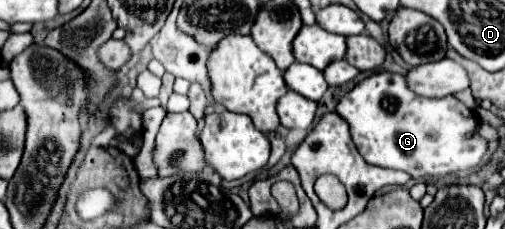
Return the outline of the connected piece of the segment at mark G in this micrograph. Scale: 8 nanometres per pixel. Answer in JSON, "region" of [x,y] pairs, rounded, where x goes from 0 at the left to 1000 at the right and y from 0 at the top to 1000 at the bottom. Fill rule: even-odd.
{"region":[[[745,314],[701,376],[665,463],[665,489],[689,533],[697,620],[705,629],[709,664],[729,716],[745,716],[756,734],[780,734],[808,751],[820,786],[855,786],[879,777],[887,760],[911,742],[935,742],[950,716],[954,681],[962,672],[966,620],[950,594],[931,594],[943,550],[947,515],[935,480],[927,480],[911,437],[899,419],[879,428],[840,428],[820,410],[808,376],[800,332],[780,314]]]}

